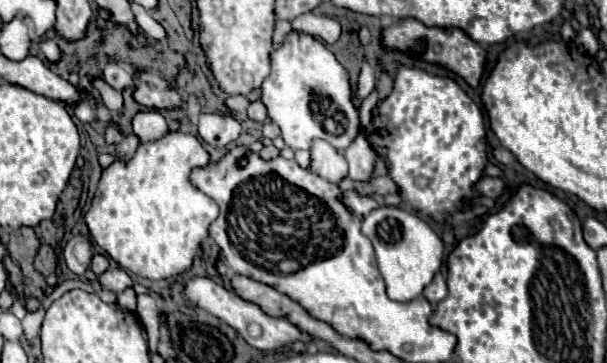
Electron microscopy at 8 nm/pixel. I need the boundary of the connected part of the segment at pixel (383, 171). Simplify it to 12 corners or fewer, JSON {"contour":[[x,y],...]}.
{"contour":[[384,158],[368,182],[354,182],[358,192],[374,198],[400,192]]}

